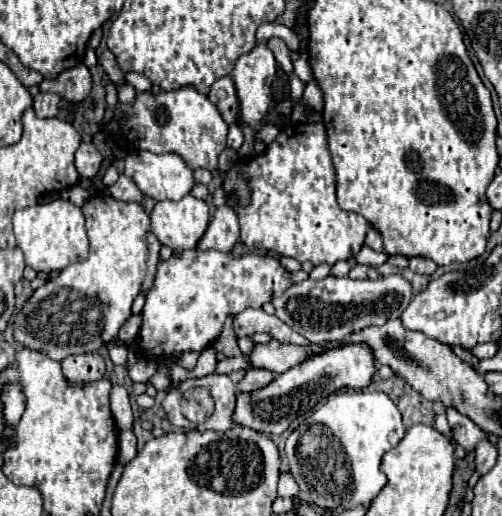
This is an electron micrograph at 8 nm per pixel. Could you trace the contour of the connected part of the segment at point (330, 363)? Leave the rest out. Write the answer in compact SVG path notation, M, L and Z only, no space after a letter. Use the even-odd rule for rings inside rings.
M340 343L338 347L324 349L322 353L306 357L302 363L290 367L288 371L274 377L274 381L254 393L238 393L234 421L242 427L280 435L284 433L290 423L310 411L320 399L328 397L340 389L364 389L372 383L376 373L376 357L366 343Z

